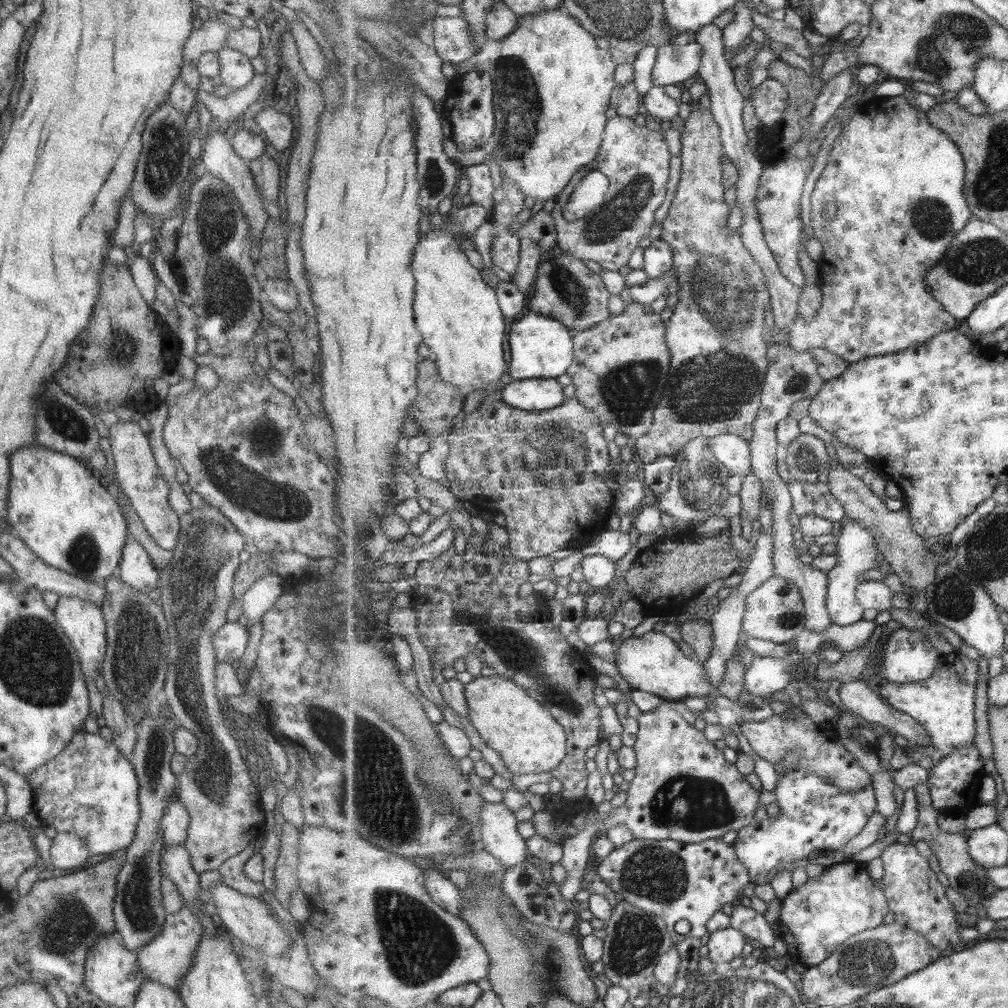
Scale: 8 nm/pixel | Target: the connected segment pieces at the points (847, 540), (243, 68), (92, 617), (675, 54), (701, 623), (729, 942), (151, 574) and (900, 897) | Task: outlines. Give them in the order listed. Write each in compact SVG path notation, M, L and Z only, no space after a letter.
M855 519L836 532L838 539L832 550L838 555L838 563L828 572L828 609L833 622L839 626L849 626L864 618L864 608L859 604L857 589L865 582L865 574L878 566L882 559L874 534L862 523Z
M223 46L217 53L220 66L219 78L222 84L231 90L245 86L255 75L249 63L250 58L241 52Z
M60 596L52 609L54 617L62 628L65 637L75 649L84 680L95 680L104 657L107 638L105 638L105 623L101 609L92 602L76 596Z
M697 40L686 45L658 47L658 59L653 73L655 86L679 84L699 74L704 57L704 46Z
M700 618L687 619L682 624L683 640L690 645L695 659L704 663L711 658L714 645L712 624Z
M727 928L711 932L706 937L708 957L713 963L733 962L741 956L743 948L747 946L747 937L735 928Z
M127 538L121 549L117 576L131 588L146 595L154 596L159 570L155 569L145 549L133 540Z
M913 841L906 845L897 842L889 845L879 857L884 865L882 887L887 895L889 908L894 916L894 922L907 925L926 936L932 945L940 948L942 952L950 953L952 946L963 941L957 928L957 912L955 906L947 900L943 884L937 880L937 874L931 870L929 860L923 858Z

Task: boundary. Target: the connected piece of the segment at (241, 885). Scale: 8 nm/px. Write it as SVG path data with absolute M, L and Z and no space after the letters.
M262 838L251 840L239 854L224 860L221 866L219 866L217 871L222 878L221 882L225 884L225 886L229 886L229 888L233 888L234 891L238 891L243 895L261 897L265 891L263 884L259 883L257 885L247 879L243 874L243 864L245 864L245 860L259 852L261 840Z

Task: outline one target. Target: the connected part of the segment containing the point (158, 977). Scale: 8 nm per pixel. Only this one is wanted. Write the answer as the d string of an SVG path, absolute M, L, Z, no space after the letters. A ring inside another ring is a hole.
M187 904L175 914L166 914L160 933L136 951L137 964L144 978L153 980L173 992L178 992L179 982L185 976L185 972L189 970L190 960L193 958L194 950L202 935L199 916Z

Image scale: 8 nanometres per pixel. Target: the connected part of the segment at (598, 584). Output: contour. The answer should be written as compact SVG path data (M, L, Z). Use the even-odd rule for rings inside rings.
M592 554L582 560L584 580L597 591L611 588L617 577L616 560L602 554Z

